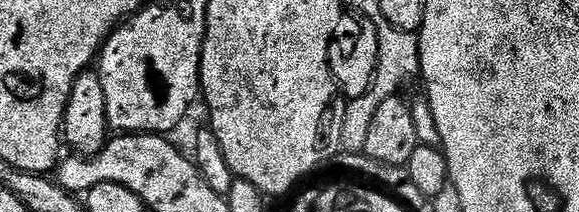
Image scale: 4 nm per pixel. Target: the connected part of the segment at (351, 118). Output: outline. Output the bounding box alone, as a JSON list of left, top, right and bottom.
[341,33,421,153]

